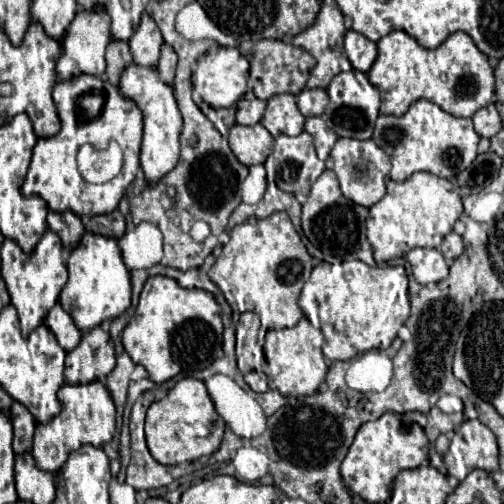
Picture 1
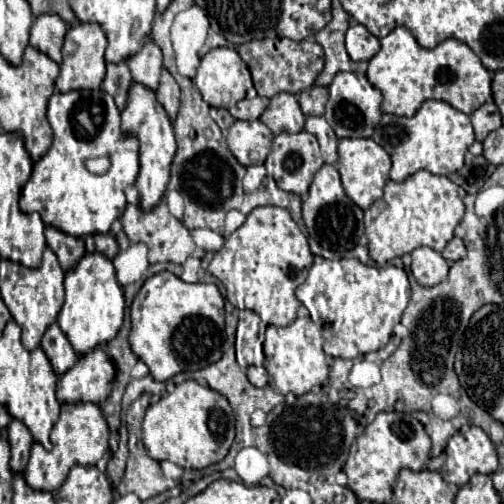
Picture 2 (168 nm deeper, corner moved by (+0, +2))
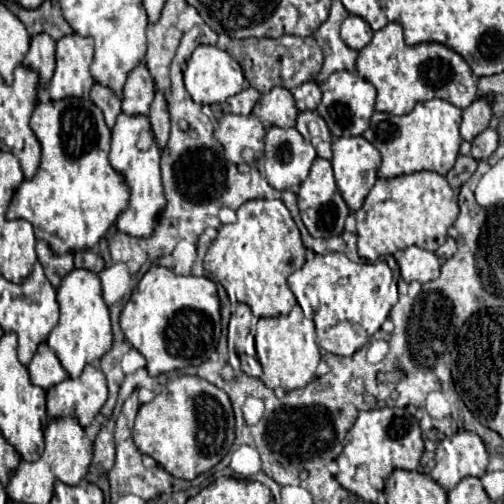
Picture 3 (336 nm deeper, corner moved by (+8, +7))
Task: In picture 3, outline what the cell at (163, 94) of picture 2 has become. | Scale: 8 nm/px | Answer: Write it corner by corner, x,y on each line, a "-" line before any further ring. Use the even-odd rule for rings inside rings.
160,89
156,91
156,97
152,101
152,109
150,109
148,117
152,123
152,131
156,135
156,141
158,141
160,149
164,149
164,145
168,143
168,137
170,137
170,113
168,113
166,97

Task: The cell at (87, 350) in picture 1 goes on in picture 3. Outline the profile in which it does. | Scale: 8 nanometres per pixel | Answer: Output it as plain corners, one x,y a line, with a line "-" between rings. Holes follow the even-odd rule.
86,365
80,377
76,379
68,377
46,391
48,415
50,417
74,415
78,417
80,425
88,427
94,415
106,403
106,397
108,397
108,389
102,369
94,365

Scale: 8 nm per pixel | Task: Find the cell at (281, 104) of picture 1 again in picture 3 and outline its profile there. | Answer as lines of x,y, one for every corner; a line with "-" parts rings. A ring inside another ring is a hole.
274,87
270,93
262,95
260,101
254,105
252,115
260,119
260,123
270,129
270,127
294,127
298,109
294,103
294,97
288,89

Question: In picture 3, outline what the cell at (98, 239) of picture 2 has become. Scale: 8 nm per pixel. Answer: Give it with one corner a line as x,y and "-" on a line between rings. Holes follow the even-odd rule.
84,249
84,251
76,251
74,253
74,263
76,267
84,267
84,269
92,269
92,271
102,271
104,267
104,259
92,251
92,249

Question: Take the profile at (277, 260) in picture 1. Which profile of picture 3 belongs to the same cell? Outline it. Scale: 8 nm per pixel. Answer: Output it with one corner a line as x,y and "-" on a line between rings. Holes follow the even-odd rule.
252,199
238,211
238,221
222,225
218,237
212,241
204,269
214,275
224,289
234,285
232,293
240,303
246,303
256,317
282,317
296,305
294,293
288,289
288,275
304,265
306,247
302,245
300,231
290,217
286,205
278,199

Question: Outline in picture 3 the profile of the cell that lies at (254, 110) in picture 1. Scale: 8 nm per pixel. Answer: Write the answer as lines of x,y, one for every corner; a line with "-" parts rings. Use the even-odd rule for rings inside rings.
252,87
232,95
226,99
226,103
222,105
224,113
236,113
236,115
250,115
252,113
252,107
256,105
256,101
260,99
260,93

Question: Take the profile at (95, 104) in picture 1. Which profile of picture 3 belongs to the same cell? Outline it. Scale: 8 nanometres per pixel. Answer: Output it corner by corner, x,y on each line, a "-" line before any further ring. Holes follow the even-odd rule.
50,99
36,105
30,127
42,145
42,159
36,175
32,179
24,179
20,189
16,189
6,217
30,221
34,227
34,235
48,241
58,255
76,249
92,249
106,235
110,225
114,225
116,217
128,207
128,183
124,181
124,175
116,171
108,161
110,129
104,123
104,115
90,99

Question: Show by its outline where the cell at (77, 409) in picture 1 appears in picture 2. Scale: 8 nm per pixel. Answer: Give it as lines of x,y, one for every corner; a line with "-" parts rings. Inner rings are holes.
62,404
62,412
60,412
60,420
54,424
52,434
50,434
50,442
52,442
52,450
44,452
44,448
40,444
32,446
32,454
28,460
28,466
24,470
24,480
32,490
42,490
42,492
56,492
72,466
96,466
96,462
108,452
108,424
104,422
104,414
100,410
100,406
96,404

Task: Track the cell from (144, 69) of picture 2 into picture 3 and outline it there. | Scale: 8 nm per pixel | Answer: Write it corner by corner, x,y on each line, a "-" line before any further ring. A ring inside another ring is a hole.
144,63
136,65
132,73
128,73
128,81
124,85
124,95
122,95
122,111
128,115
148,115
150,103
154,99
154,79
150,71
146,69

